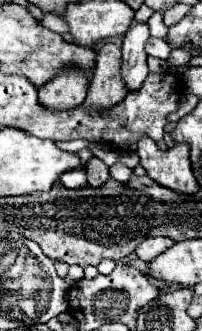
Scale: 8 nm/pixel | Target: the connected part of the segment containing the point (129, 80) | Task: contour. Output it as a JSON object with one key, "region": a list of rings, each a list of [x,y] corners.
{"region":[[[135,24],[123,38],[123,64],[121,76],[127,90],[139,90],[143,80],[147,78],[147,54],[145,42],[149,40],[149,26]]]}

